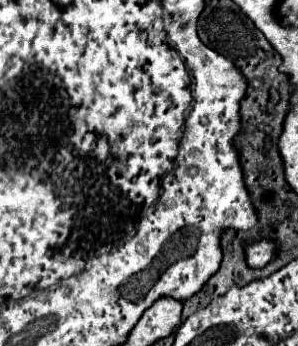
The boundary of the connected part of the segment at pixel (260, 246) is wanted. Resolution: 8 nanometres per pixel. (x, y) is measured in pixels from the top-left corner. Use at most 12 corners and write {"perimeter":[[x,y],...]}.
{"perimeter":[[261,239],[245,249],[247,265],[265,267],[275,257],[275,243]]}

